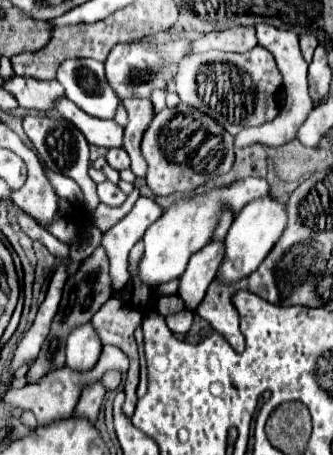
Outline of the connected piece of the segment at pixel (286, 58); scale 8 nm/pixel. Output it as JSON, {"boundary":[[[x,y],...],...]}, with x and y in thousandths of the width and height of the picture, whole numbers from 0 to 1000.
{"boundary":[[[769,53],[769,84],[775,84],[775,97],[793,101],[805,114],[817,114],[823,127],[829,127],[829,141],[835,141],[835,149],[853,167],[853,215],[859,220],[853,220],[847,251],[829,264],[781,277],[781,281],[727,286],[703,308],[709,325],[739,325],[739,321],[757,321],[757,316],[787,316],[787,321],[811,321],[811,325],[853,321],[859,312],[889,303],[889,281],[901,281],[901,273],[919,264],[925,246],[937,242],[937,215],[925,211],[925,180],[919,180],[925,141],[913,136],[913,127],[901,119],[895,79],[883,75],[880,66],[841,66],[817,62],[805,53]]]}

